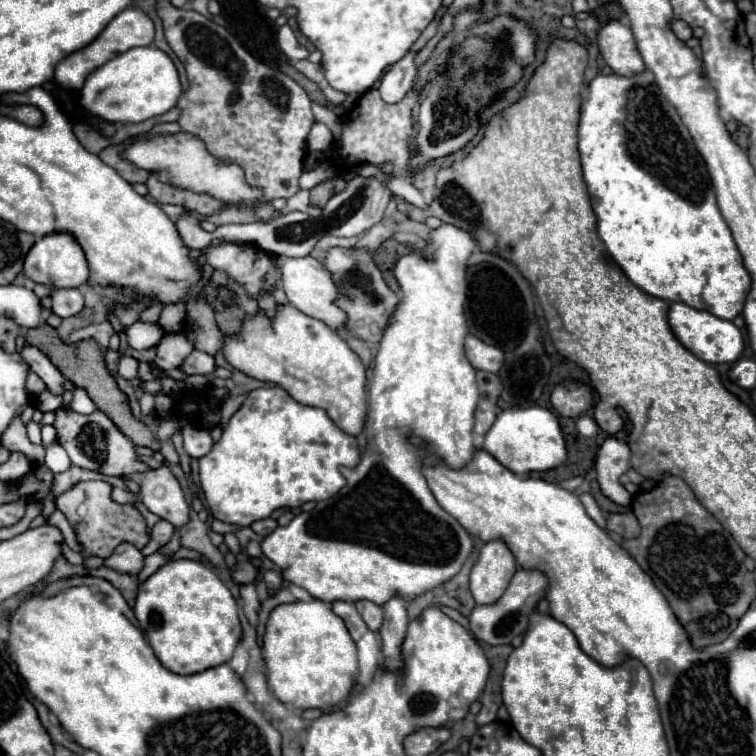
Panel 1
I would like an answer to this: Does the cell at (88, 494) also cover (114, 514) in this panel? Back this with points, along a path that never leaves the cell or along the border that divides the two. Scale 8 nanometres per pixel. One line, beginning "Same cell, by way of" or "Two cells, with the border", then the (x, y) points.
Same cell, by way of (101, 501)

